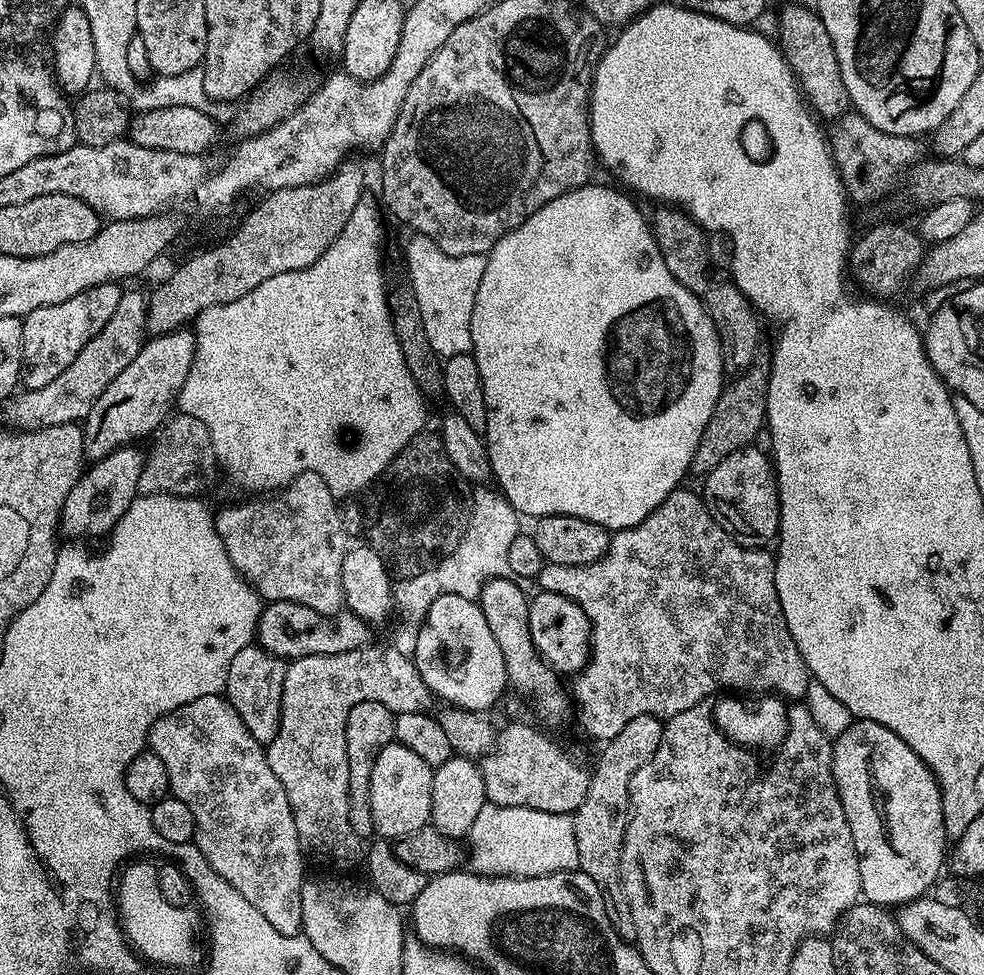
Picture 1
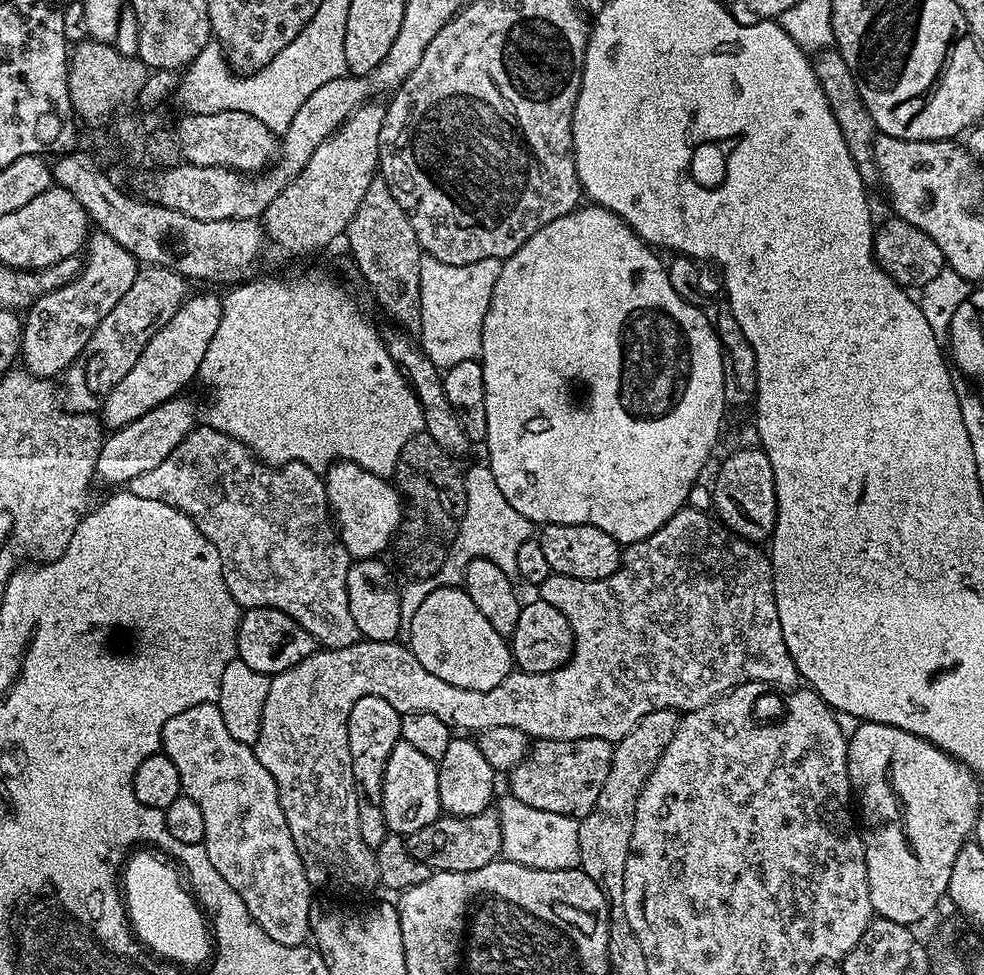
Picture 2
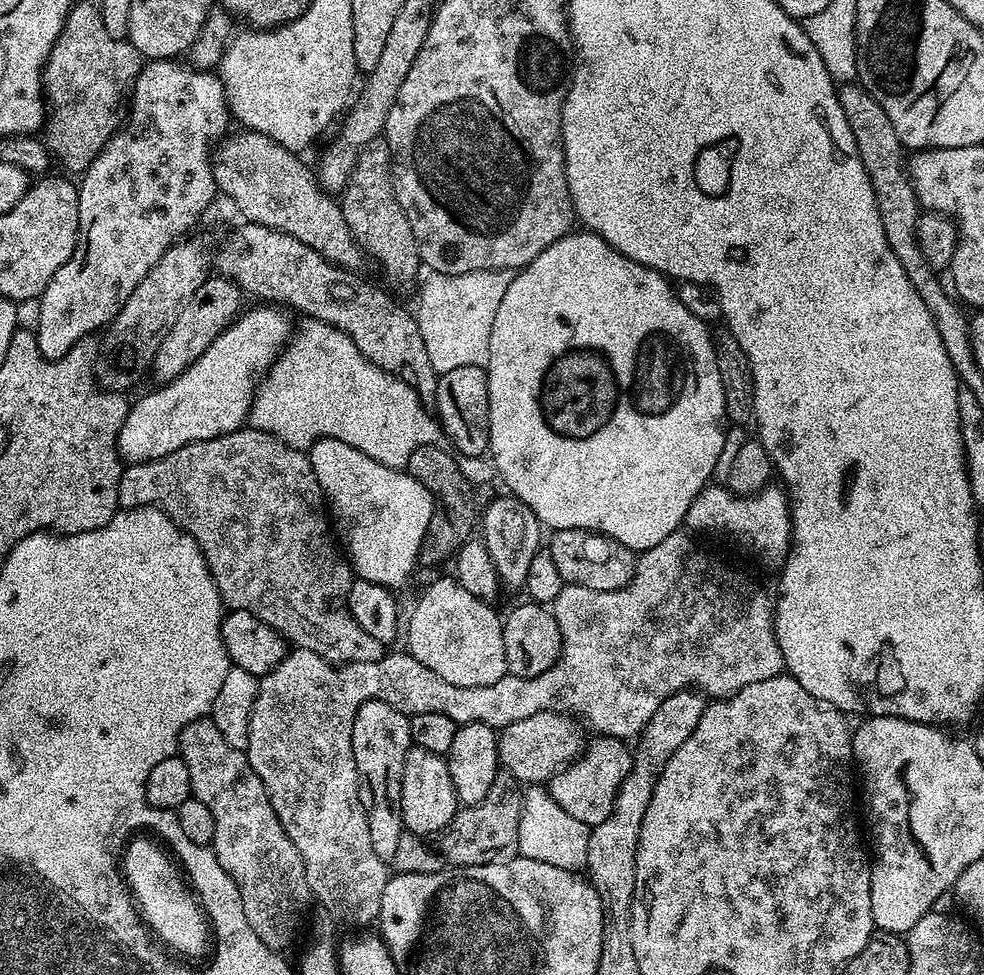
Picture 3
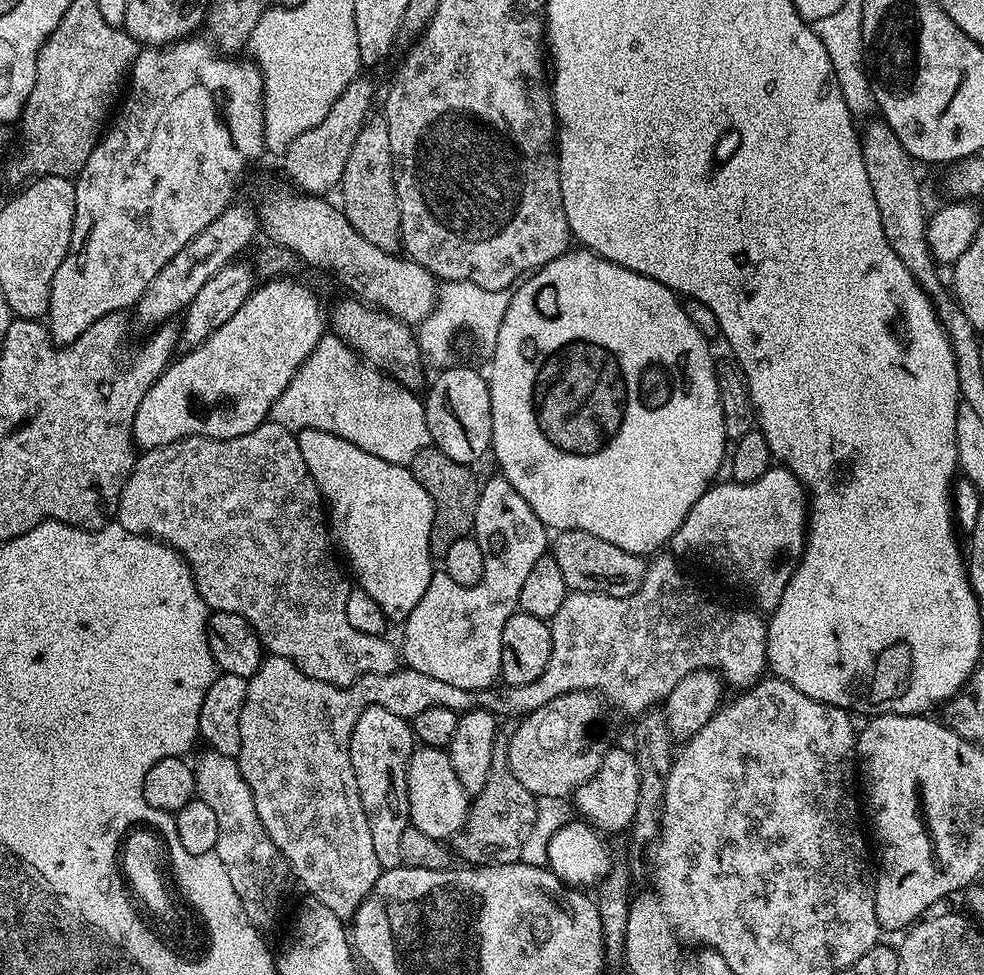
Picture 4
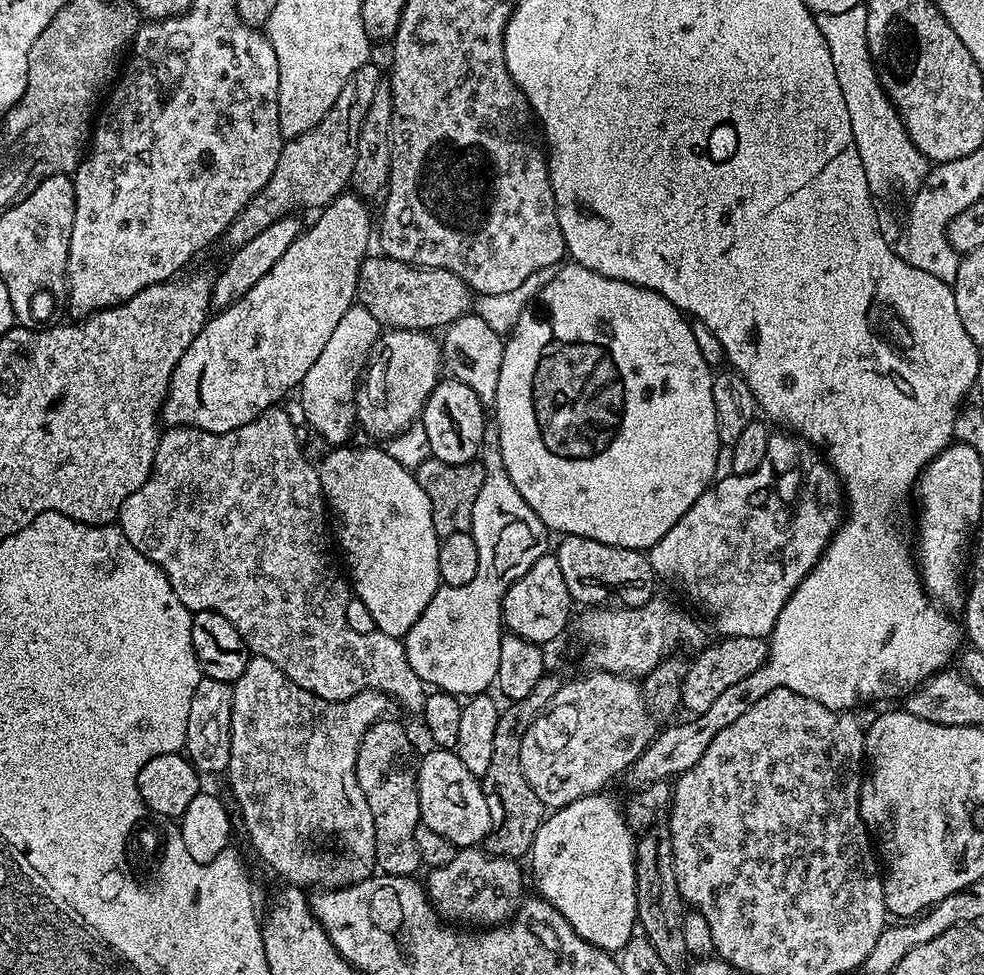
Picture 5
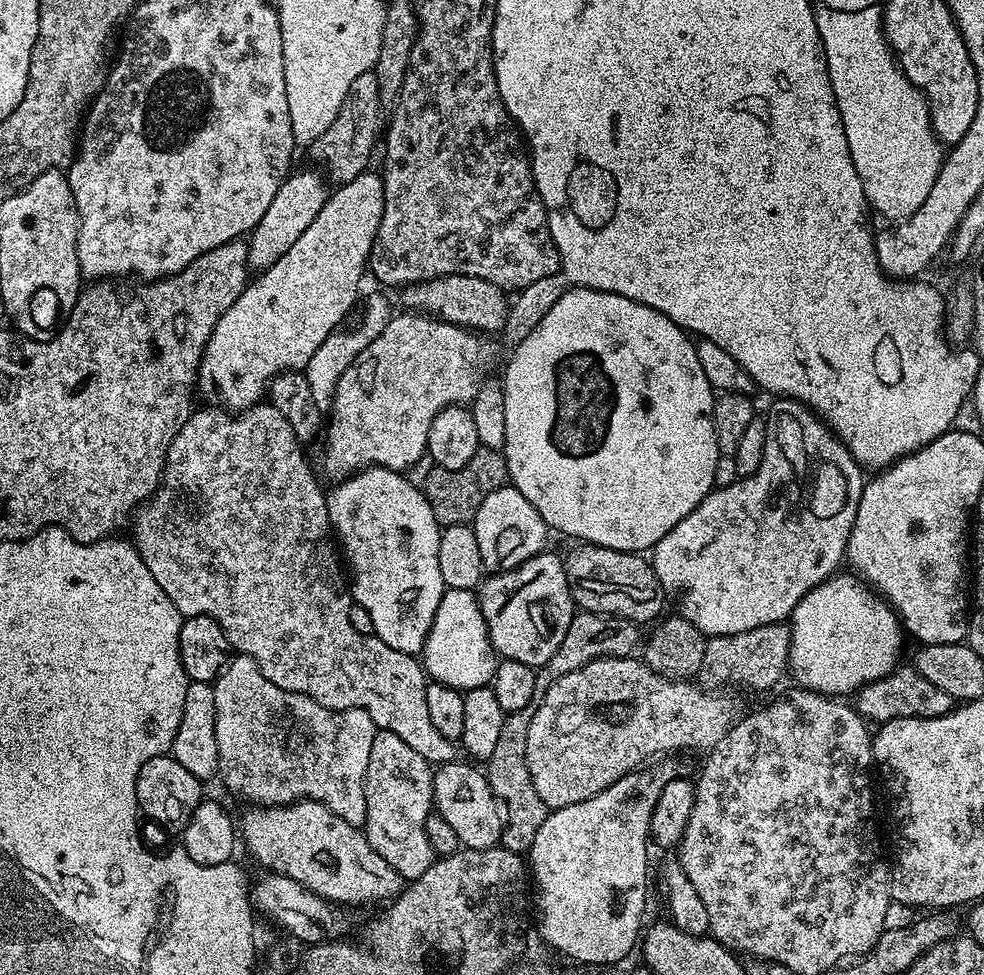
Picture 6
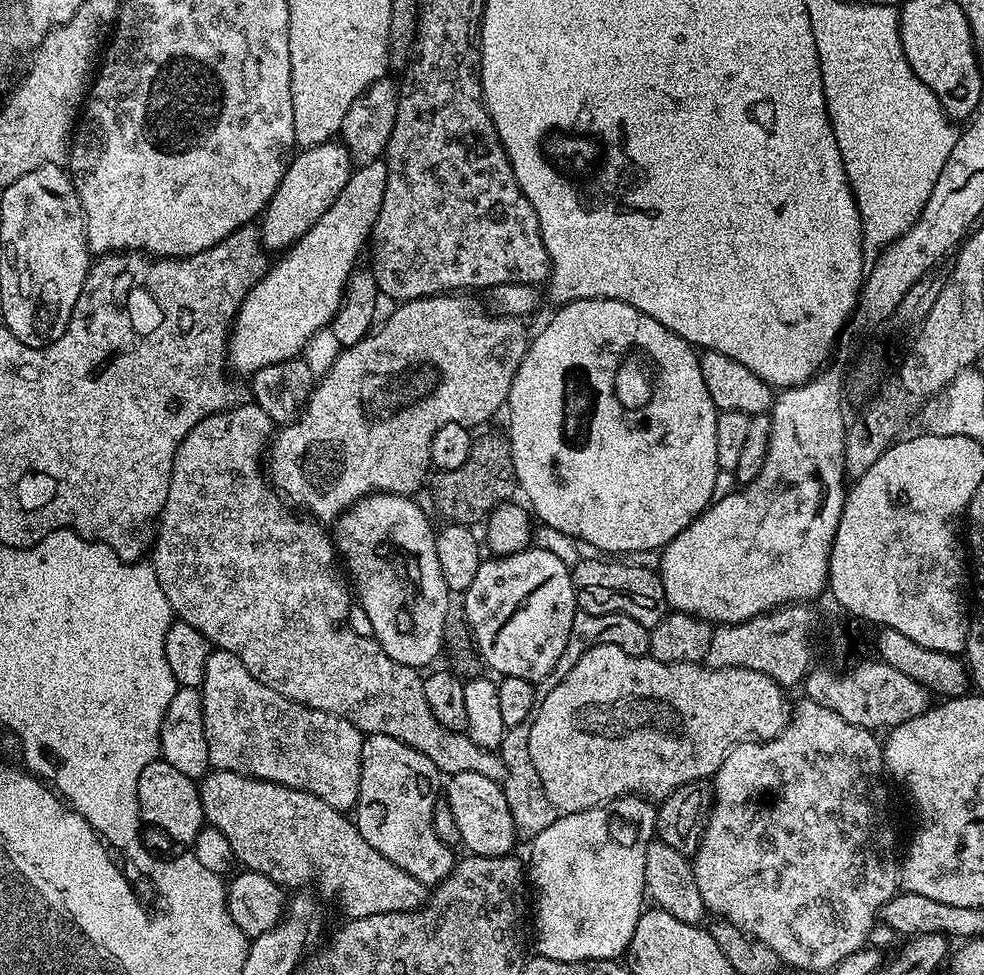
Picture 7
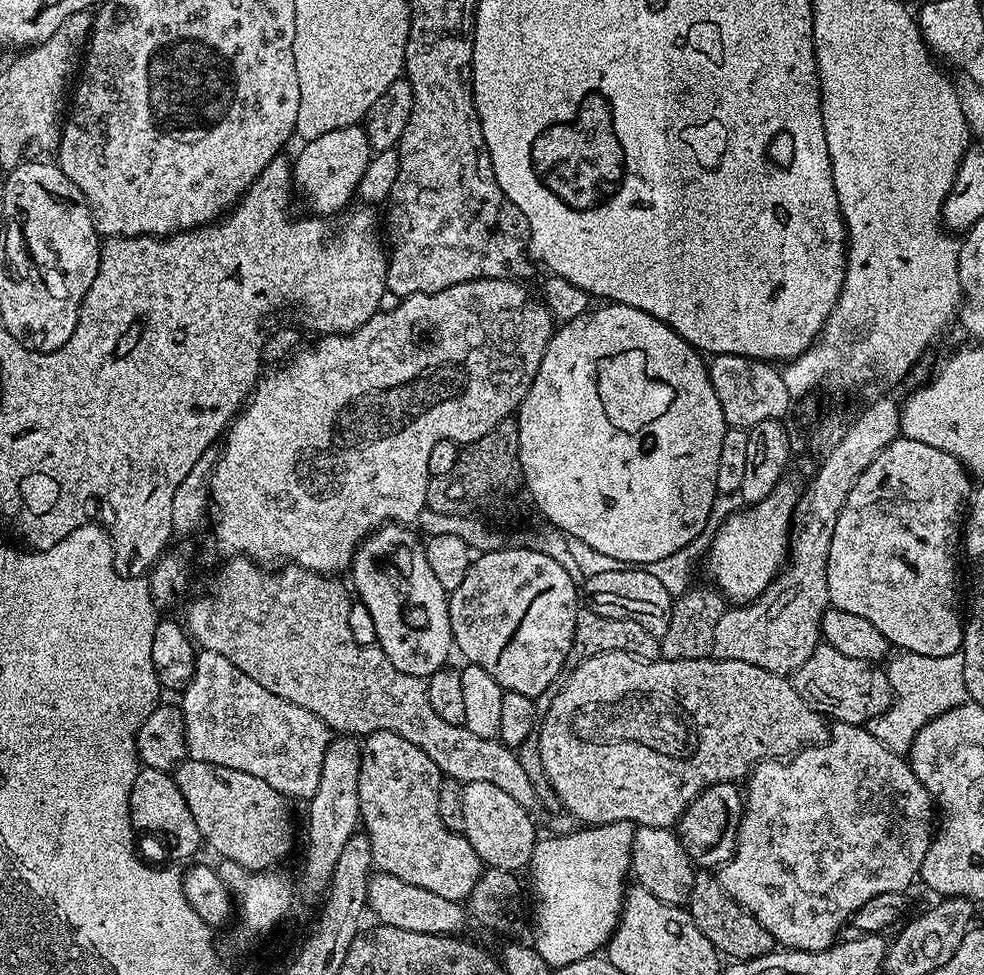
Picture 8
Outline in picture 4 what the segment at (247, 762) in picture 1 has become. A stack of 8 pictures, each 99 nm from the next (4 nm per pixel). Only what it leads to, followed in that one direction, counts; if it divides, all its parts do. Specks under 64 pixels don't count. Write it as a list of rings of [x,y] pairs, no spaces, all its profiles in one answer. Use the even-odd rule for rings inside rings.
[[[204,750],[194,760],[194,771],[196,796],[206,802],[218,818],[215,854],[222,858],[222,866],[226,866],[226,874],[230,874],[230,882],[242,902],[246,918],[250,918],[255,928],[267,929],[267,924],[279,918],[284,895],[288,892],[290,869],[286,858],[278,846],[274,846],[270,834],[266,834],[262,826],[262,818],[258,818],[258,810],[254,810],[254,794],[250,794],[250,786],[246,786],[246,778],[242,778],[237,757]]]

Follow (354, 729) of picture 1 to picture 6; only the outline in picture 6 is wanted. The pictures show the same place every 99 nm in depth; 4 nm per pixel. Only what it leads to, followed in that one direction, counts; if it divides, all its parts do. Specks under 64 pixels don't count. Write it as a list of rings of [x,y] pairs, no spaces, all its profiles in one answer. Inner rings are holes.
[[[377,731],[374,746],[370,746],[370,762],[366,766],[364,793],[366,818],[362,825],[364,837],[398,870],[405,882],[422,878],[438,858],[426,838],[426,818],[433,815],[432,774],[433,765],[422,754],[406,746],[398,734]]]

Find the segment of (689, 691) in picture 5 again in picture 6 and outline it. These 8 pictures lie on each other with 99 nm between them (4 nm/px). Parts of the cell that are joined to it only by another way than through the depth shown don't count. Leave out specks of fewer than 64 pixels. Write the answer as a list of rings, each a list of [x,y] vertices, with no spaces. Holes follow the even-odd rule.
[[[787,623],[767,624],[742,634],[713,636],[708,640],[706,655],[698,680],[705,689],[724,690],[727,684],[749,684],[752,688],[772,688],[789,671],[788,655],[792,629]]]

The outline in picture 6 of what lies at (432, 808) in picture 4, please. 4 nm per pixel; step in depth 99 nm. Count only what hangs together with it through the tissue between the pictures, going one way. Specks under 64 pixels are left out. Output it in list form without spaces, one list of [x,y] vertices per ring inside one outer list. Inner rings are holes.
[[[453,762],[439,765],[432,774],[432,803],[435,811],[458,833],[464,848],[495,848],[500,844],[500,833],[504,831],[502,808],[498,796],[488,785],[488,777],[471,763]]]

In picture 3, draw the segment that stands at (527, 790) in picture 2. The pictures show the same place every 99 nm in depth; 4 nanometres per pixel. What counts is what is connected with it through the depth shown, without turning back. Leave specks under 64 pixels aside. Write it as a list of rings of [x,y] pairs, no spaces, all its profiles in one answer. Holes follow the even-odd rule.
[[[597,735],[592,739],[575,762],[560,769],[548,781],[550,796],[568,814],[589,828],[601,824],[612,813],[617,791],[632,768],[631,749],[621,737]]]

